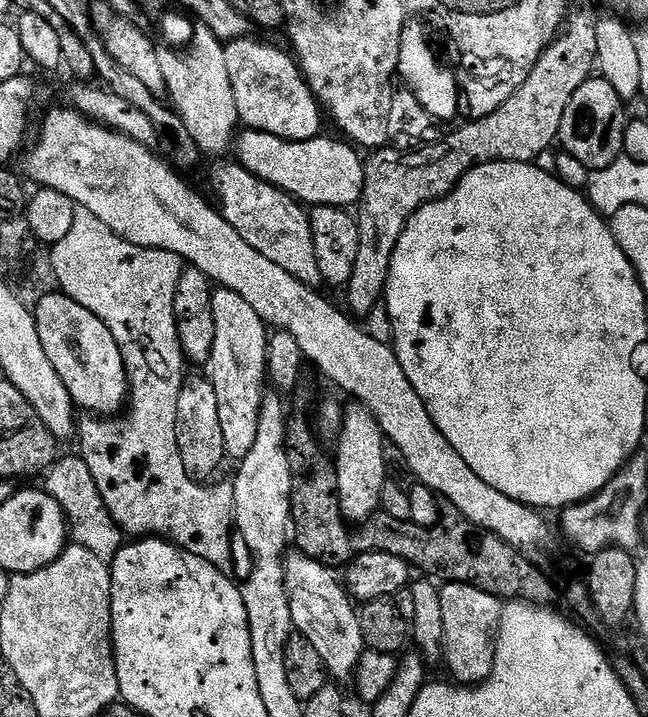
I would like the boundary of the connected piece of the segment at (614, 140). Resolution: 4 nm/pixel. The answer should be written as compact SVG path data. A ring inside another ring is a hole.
M589 78L585 84L578 86L566 114L558 137L563 151L568 152L582 166L592 172L609 168L616 160L621 159L624 150L624 116L625 101L620 99L618 90L610 86L603 78ZM564 143L564 144L563 144Z

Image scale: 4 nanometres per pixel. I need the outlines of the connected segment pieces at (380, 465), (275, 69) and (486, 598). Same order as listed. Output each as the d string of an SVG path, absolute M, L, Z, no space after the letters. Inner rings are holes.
M352 402L349 405L344 408L344 425L338 433L340 446L336 454L334 452L334 463L341 512L349 525L360 526L365 520L381 511L382 490L390 482L389 449L386 447L386 437L382 426L378 424L378 418L374 413L362 404Z
M256 38L227 41L226 66L234 86L234 102L238 102L240 123L283 140L312 140L322 132L322 108L297 61L285 52L272 44L259 44Z
M448 582L443 587L439 589L442 598L442 622L446 625L443 659L448 660L448 668L453 676L451 679L460 686L483 684L490 679L496 665L501 601L469 584Z

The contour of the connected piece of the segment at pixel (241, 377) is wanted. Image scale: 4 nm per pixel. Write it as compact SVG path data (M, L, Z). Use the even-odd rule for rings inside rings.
M217 287L212 293L212 309L216 334L210 379L218 394L218 418L222 421L224 451L231 459L233 456L233 461L239 462L254 450L254 442L258 438L260 411L266 395L264 380L266 384L270 332L258 310L254 310L242 294Z

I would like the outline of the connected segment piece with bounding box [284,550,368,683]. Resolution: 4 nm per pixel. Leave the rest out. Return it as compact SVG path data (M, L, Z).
M296 550L287 557L284 584L288 587L293 629L318 650L333 681L351 683L368 647L362 634L359 613L341 577L339 580L335 574L331 567Z

